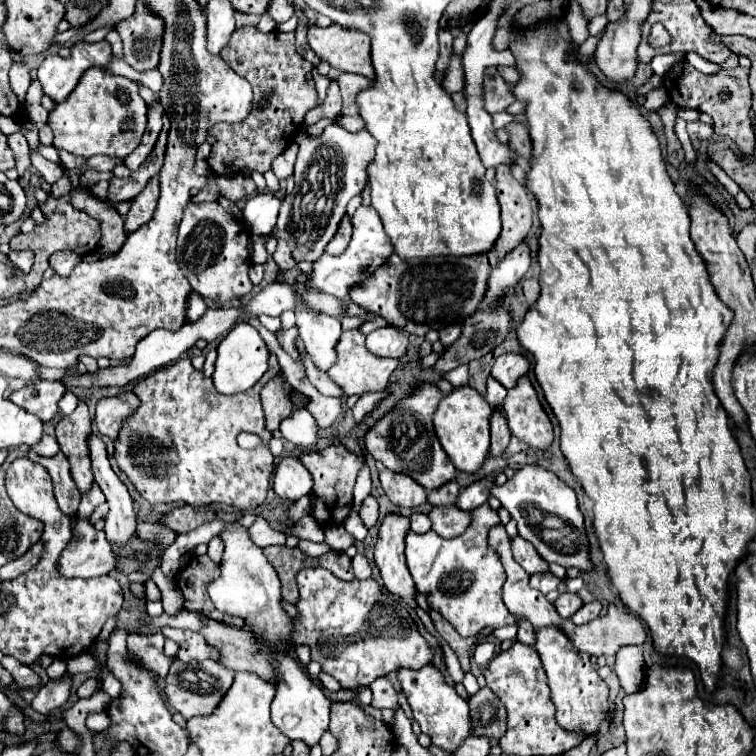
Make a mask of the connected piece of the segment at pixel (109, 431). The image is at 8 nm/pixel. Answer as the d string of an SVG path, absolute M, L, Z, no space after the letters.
M125 391L115 397L99 399L97 413L95 413L95 425L97 425L99 433L109 439L115 439L115 435L119 433L121 421L127 415L131 415L135 411L135 407L139 407L139 399L133 391Z

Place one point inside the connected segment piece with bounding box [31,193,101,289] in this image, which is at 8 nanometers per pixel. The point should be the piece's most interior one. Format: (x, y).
(67, 227)

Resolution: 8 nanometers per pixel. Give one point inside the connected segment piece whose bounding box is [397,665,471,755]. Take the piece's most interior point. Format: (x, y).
(443, 715)

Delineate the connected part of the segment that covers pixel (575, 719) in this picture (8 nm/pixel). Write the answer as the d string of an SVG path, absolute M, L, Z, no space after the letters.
M553 625L537 629L535 639L537 641L533 647L543 661L549 687L551 687L551 699L557 707L559 725L573 731L585 731L587 735L595 733L601 727L601 723L609 719L609 709L613 709L613 705L609 703L609 697L607 697L609 689L605 681L599 677L599 673L593 669L589 655L577 651L577 647L573 647L567 635Z

